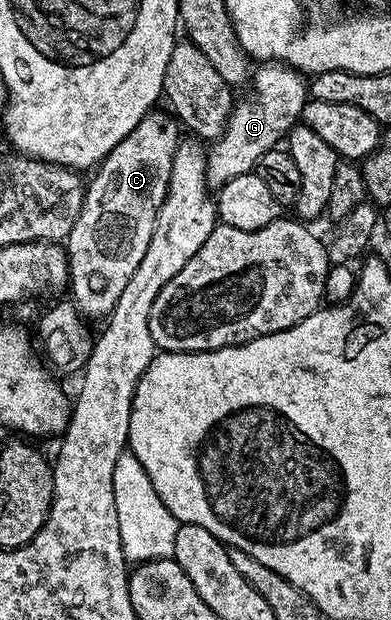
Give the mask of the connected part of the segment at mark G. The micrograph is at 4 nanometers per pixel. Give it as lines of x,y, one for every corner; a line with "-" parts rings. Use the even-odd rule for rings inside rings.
266,62
258,66
251,79
253,99
245,99
234,106
225,131
212,140
207,151
205,181
210,188
220,189
233,177
247,174
256,168
263,153
274,150
277,143
288,136
292,127
298,126
305,104
309,99
307,79
302,72
285,66
284,63

